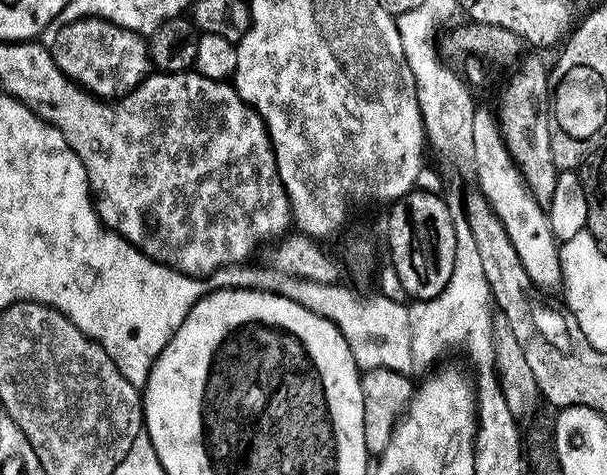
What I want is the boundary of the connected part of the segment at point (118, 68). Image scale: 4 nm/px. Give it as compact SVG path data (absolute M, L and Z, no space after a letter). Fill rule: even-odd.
M98 18L73 20L66 25L50 50L65 76L87 92L110 101L116 96L120 99L155 74L149 48L139 35L112 27Z

